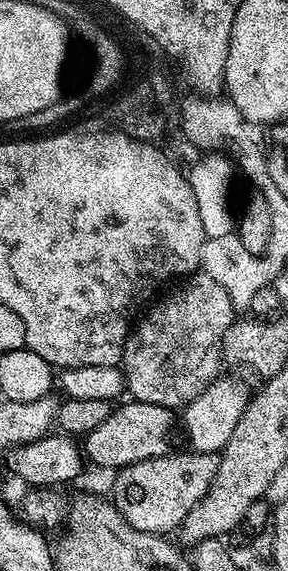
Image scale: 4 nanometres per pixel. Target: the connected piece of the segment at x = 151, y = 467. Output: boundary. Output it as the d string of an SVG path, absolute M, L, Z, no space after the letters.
M169 451L162 457L125 465L113 476L116 478L112 481L110 501L130 527L147 533L171 534L171 529L179 530L183 526L186 515L190 515L190 507L206 495L218 471L220 457L215 453L176 452Z

